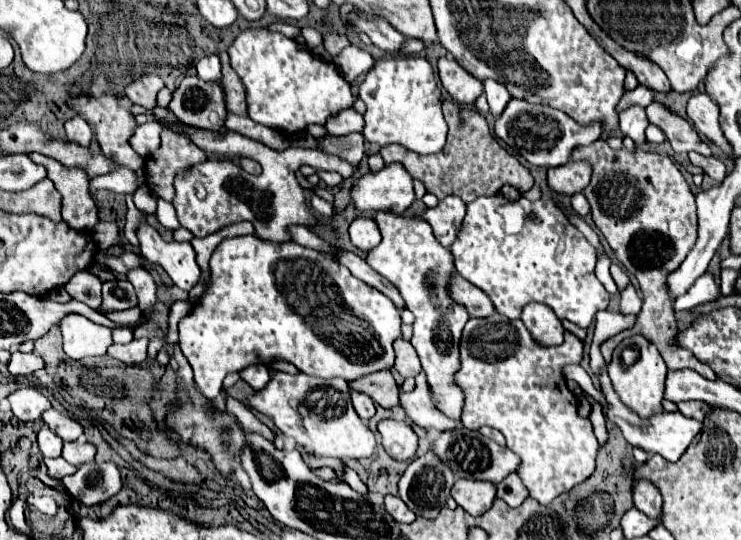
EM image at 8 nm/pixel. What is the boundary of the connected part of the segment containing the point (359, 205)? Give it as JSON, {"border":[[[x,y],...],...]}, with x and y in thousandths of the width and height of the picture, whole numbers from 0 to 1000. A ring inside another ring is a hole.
{"border":[[[538,302],[520,306],[514,317],[495,317],[484,331],[479,331],[479,343],[474,346],[471,361],[474,361],[474,372],[476,372],[482,391],[514,391],[514,387],[520,387],[520,391],[530,391],[530,394],[544,394],[560,372],[557,331]]]}

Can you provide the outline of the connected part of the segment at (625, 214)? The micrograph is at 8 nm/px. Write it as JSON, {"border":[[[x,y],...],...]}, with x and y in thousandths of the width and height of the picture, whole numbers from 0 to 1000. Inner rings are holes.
{"border":[[[811,257],[792,272],[779,272],[773,280],[773,298],[792,298],[800,309],[798,339],[792,343],[792,372],[800,387],[800,409],[819,443],[833,483],[860,513],[868,543],[868,572],[857,606],[811,635],[808,646],[816,669],[825,669],[825,650],[838,628],[868,617],[873,631],[887,639],[903,683],[930,680],[954,702],[968,702],[965,687],[946,672],[933,650],[906,643],[906,628],[914,620],[914,598],[897,517],[900,506],[919,491],[922,476],[927,476],[941,446],[938,365],[919,317],[900,287],[870,283],[865,272],[857,283],[846,276],[830,280]]]}

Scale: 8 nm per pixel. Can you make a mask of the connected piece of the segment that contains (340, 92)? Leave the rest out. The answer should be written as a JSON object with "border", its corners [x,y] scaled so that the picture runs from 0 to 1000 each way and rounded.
{"border":[[[333,54],[309,87],[309,106],[312,106],[312,124],[320,131],[320,139],[325,143],[325,150],[328,150],[328,157],[333,165],[336,217],[344,228],[360,231],[366,239],[382,239],[385,250],[404,246],[417,228],[439,231],[444,213],[455,209],[457,202],[466,202],[466,198],[476,194],[474,161],[455,135],[449,117],[439,117],[439,113],[428,109],[417,91],[404,87],[395,72],[382,69],[377,61],[366,61],[360,54]]]}

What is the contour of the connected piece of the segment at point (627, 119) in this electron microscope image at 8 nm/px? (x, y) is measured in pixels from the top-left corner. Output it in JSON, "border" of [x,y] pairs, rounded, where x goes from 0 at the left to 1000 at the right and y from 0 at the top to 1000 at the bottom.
{"border":[[[849,198],[846,206],[835,209],[835,228],[838,228],[838,246],[843,254],[852,254],[860,269],[870,269],[870,239],[876,235],[873,213],[868,198]]]}

